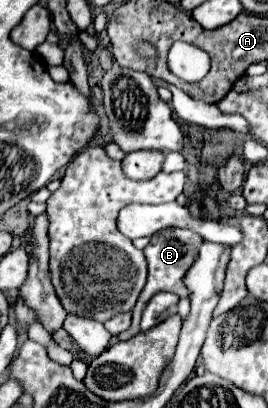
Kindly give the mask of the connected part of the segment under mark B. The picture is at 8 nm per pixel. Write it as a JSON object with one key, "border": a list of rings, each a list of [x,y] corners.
{"border":[[[182,228],[160,230],[158,234],[152,236],[150,244],[144,248],[144,256],[148,260],[148,282],[136,302],[136,308],[132,310],[132,322],[140,324],[140,314],[146,306],[146,302],[160,290],[172,290],[178,296],[188,296],[188,290],[182,284],[182,276],[186,274],[190,264],[196,260],[200,244],[202,244],[202,238],[198,234],[194,234],[192,230],[182,230]]]}

